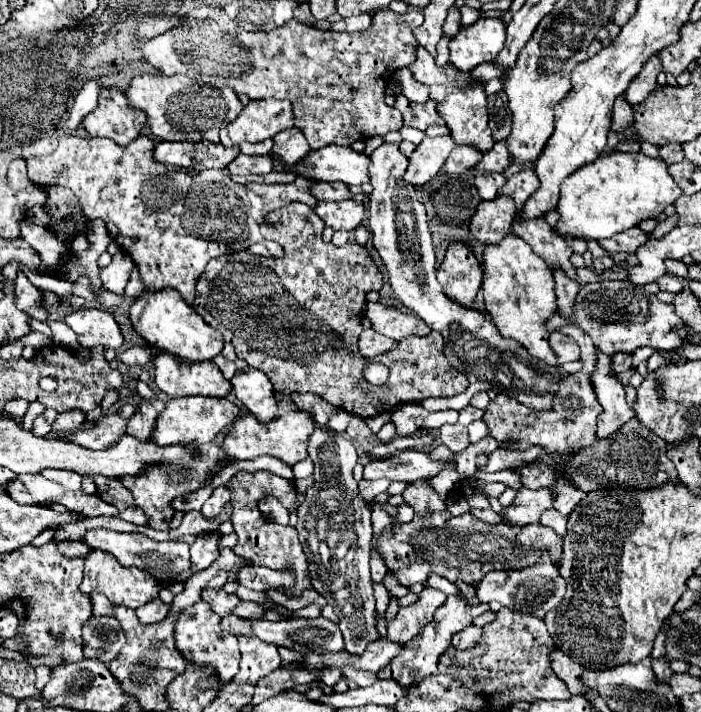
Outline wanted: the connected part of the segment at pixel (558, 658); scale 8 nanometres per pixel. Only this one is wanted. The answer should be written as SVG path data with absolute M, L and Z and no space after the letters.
M554 646L554 648L550 650L550 658L552 658L552 668L554 668L554 672L566 682L570 694L584 694L586 686L584 686L584 682L580 680L580 674L584 672L584 668L582 668L578 662L574 662L568 654L564 654L558 646Z

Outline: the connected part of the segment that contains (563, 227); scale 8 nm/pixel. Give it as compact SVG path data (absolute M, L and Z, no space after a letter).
M614 152L600 156L562 182L560 202L556 206L560 220L552 230L562 238L612 238L638 226L642 220L656 218L668 204L676 202L680 194L682 190L662 160L648 158L642 152Z

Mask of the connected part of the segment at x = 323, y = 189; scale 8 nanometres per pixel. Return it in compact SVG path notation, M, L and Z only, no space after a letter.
M314 182L310 186L312 196L318 200L348 200L350 190L342 182Z

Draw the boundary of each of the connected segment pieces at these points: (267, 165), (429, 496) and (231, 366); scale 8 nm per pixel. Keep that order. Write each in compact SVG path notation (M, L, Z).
M240 154L230 166L230 174L268 174L272 172L270 156L244 156Z
M416 480L408 484L402 498L404 498L404 504L412 506L418 516L430 514L436 510L446 510L446 500L428 484L428 480Z
M218 354L218 356L214 358L214 364L220 368L220 372L224 374L226 380L230 380L230 378L236 374L236 364L234 364L234 362L228 362L222 354Z

